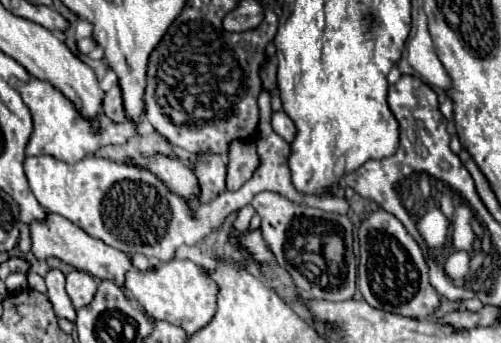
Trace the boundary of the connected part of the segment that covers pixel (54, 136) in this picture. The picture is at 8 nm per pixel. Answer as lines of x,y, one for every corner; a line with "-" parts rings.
32,78
30,82
20,82
16,88
18,88
24,104
30,108
32,120
34,120
34,132
28,142
26,156
48,154
48,156
54,156
62,162
78,162
88,152
96,152
98,148
108,146
108,144
124,144
130,136
136,134
134,122
116,124
116,122
108,120
104,114
98,114
96,120
86,120
76,110
76,106
50,82

